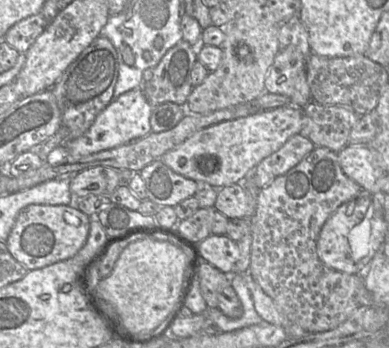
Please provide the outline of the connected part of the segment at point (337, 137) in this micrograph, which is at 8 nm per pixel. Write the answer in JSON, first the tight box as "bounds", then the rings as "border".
{"bounds":[300,101,361,153],"border":[[[311,101],[302,109],[300,135],[308,138],[316,147],[325,147],[338,153],[348,145],[351,129],[361,116],[345,106],[321,105]]]}

